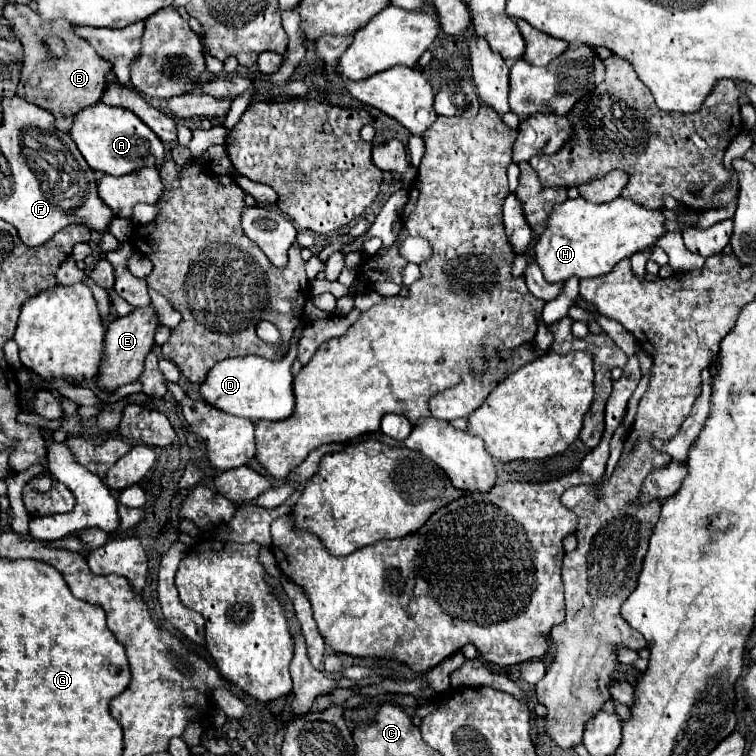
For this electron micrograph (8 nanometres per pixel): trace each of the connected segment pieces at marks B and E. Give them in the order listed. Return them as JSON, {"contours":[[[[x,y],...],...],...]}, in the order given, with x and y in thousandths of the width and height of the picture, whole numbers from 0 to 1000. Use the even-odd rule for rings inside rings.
{"contours":[[[[9,3],[4,8],[4,21],[17,26],[17,42],[30,56],[33,79],[30,79],[30,95],[28,108],[21,119],[21,126],[49,138],[57,146],[70,148],[73,167],[81,175],[89,175],[94,169],[97,153],[110,146],[112,140],[120,140],[131,135],[136,124],[136,114],[142,111],[147,85],[139,82],[112,53],[102,50],[94,40],[94,32],[89,26],[54,26],[46,13],[41,13],[36,5],[25,3]],[[62,45],[83,50],[89,58],[89,74],[83,79],[62,79],[62,66],[57,61],[57,50]]],[[[202,405],[194,407],[181,407],[176,415],[165,418],[165,421],[152,421],[144,431],[142,431],[142,442],[139,442],[139,458],[136,458],[136,474],[134,474],[134,484],[131,484],[131,495],[128,495],[128,511],[139,519],[149,519],[163,508],[179,505],[187,492],[189,492],[189,476],[192,471],[200,466],[202,460],[202,442],[210,431],[210,421],[202,410]]]]}

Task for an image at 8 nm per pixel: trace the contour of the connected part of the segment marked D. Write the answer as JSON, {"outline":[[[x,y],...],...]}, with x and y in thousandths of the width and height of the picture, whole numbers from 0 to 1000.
{"outline":[[[396,447],[388,450],[385,462],[369,479],[358,479],[340,471],[319,471],[319,474],[298,474],[295,479],[284,481],[263,513],[269,529],[279,534],[282,540],[290,540],[308,550],[329,553],[335,558],[382,553],[390,540],[385,479],[390,476],[390,468],[393,468],[393,452]]]}

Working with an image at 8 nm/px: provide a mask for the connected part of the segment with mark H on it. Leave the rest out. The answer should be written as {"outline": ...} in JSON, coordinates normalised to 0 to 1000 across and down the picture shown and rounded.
{"outline":[[[821,259],[803,270],[782,270],[771,262],[761,262],[731,272],[721,304],[708,315],[705,333],[724,373],[747,373],[755,365],[798,365],[824,341],[864,325],[877,310],[880,286],[874,278],[843,275],[843,270]]]}

